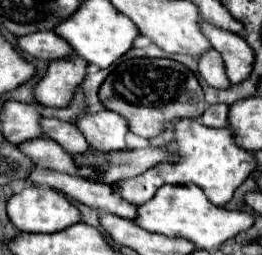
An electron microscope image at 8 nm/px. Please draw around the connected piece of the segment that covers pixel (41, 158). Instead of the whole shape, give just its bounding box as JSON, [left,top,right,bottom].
[19,137,97,177]

